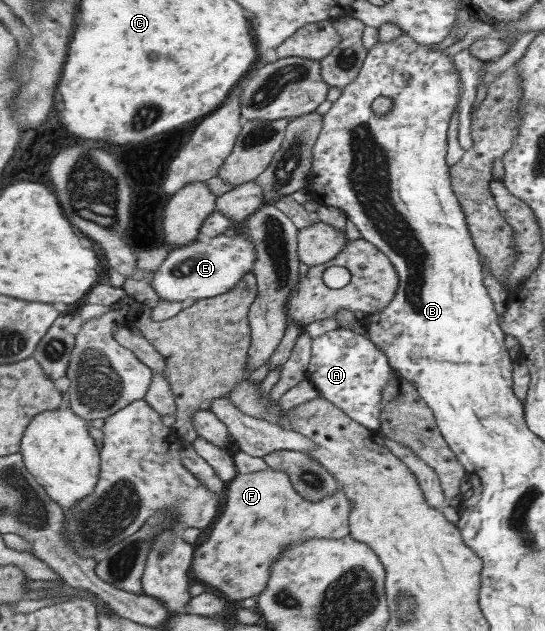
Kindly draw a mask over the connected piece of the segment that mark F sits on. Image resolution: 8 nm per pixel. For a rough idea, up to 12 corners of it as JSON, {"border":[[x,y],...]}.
{"border":[[285,471],[241,473],[193,581],[259,595],[296,543],[351,535],[343,489],[305,499]]}

